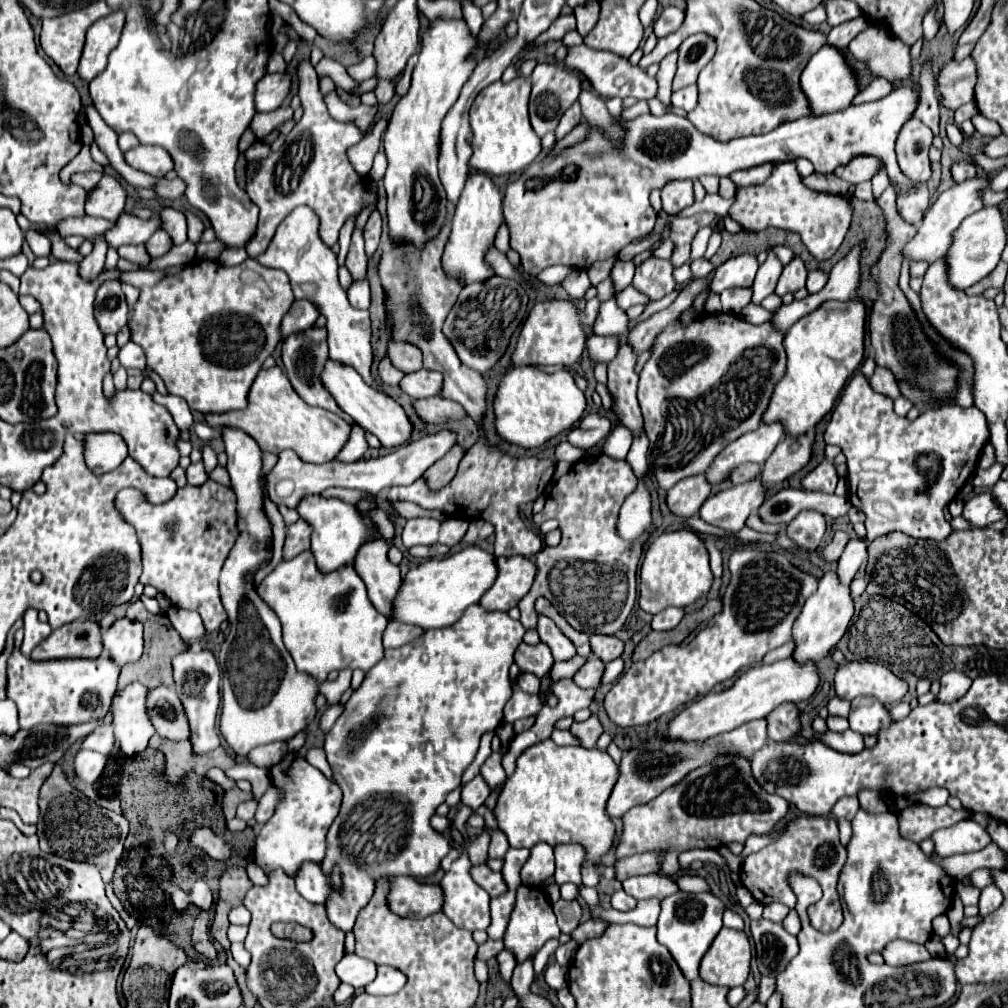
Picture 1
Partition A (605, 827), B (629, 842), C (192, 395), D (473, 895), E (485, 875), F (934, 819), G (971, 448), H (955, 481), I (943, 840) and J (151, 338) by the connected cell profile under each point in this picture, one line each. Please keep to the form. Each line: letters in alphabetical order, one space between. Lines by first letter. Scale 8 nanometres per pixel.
A
B
C J
D
E
F
G H
I

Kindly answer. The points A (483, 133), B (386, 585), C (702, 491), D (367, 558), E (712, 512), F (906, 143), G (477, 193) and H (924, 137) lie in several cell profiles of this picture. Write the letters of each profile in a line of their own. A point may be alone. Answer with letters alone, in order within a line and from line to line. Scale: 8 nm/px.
A
B D
C
E
F H
G

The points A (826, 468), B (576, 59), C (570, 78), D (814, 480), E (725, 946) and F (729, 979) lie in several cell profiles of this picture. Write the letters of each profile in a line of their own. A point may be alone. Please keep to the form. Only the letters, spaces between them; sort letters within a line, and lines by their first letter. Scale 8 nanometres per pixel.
A D
B
C
E F

